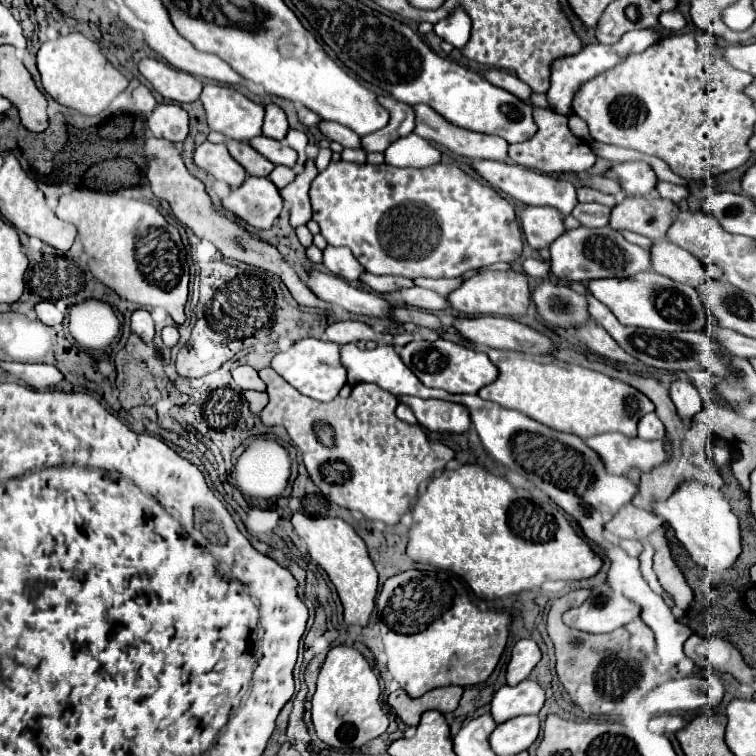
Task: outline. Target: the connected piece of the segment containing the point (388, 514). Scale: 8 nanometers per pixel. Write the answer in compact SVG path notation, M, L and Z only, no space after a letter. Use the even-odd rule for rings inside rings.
M266 367L258 371L260 379L268 385L270 403L260 413L264 425L282 425L286 427L290 439L302 449L304 465L310 479L320 487L320 491L340 507L350 511L360 511L366 519L378 519L386 525L396 525L404 513L410 511L412 499L418 495L420 481L430 479L438 469L444 469L446 463L454 457L454 451L442 443L432 445L420 425L408 425L394 415L398 399L376 387L374 383L360 383L352 387L348 399L336 397L328 403L310 399L288 385L274 369Z

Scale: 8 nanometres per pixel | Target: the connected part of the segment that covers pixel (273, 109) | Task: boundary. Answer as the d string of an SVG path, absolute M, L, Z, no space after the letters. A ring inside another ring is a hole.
M274 103L266 105L266 117L264 117L264 125L262 125L262 135L282 141L286 137L286 133L288 133L286 113Z

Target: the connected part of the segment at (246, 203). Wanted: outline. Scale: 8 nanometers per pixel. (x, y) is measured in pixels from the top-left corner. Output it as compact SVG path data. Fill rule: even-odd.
M246 177L246 181L234 189L222 205L250 223L256 231L262 231L270 229L274 219L280 215L282 197L268 177Z

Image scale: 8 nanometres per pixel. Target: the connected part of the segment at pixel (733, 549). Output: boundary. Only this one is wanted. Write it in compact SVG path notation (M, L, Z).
M694 481L684 483L676 489L672 497L656 503L654 507L656 513L662 515L666 523L674 529L678 541L690 553L690 559L704 565L708 571L718 573L730 569L738 559L738 555L742 553L738 517L732 513L730 503L720 489L712 489Z

